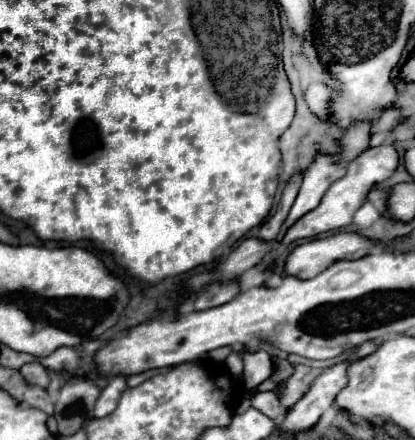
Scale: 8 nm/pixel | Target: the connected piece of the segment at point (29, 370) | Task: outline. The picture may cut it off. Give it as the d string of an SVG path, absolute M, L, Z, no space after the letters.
M40 362L24 364L24 366L20 368L20 372L24 374L24 378L26 378L30 384L36 384L36 386L46 388L48 382L50 382L50 378L48 378L48 374L46 374L46 368L44 368Z

